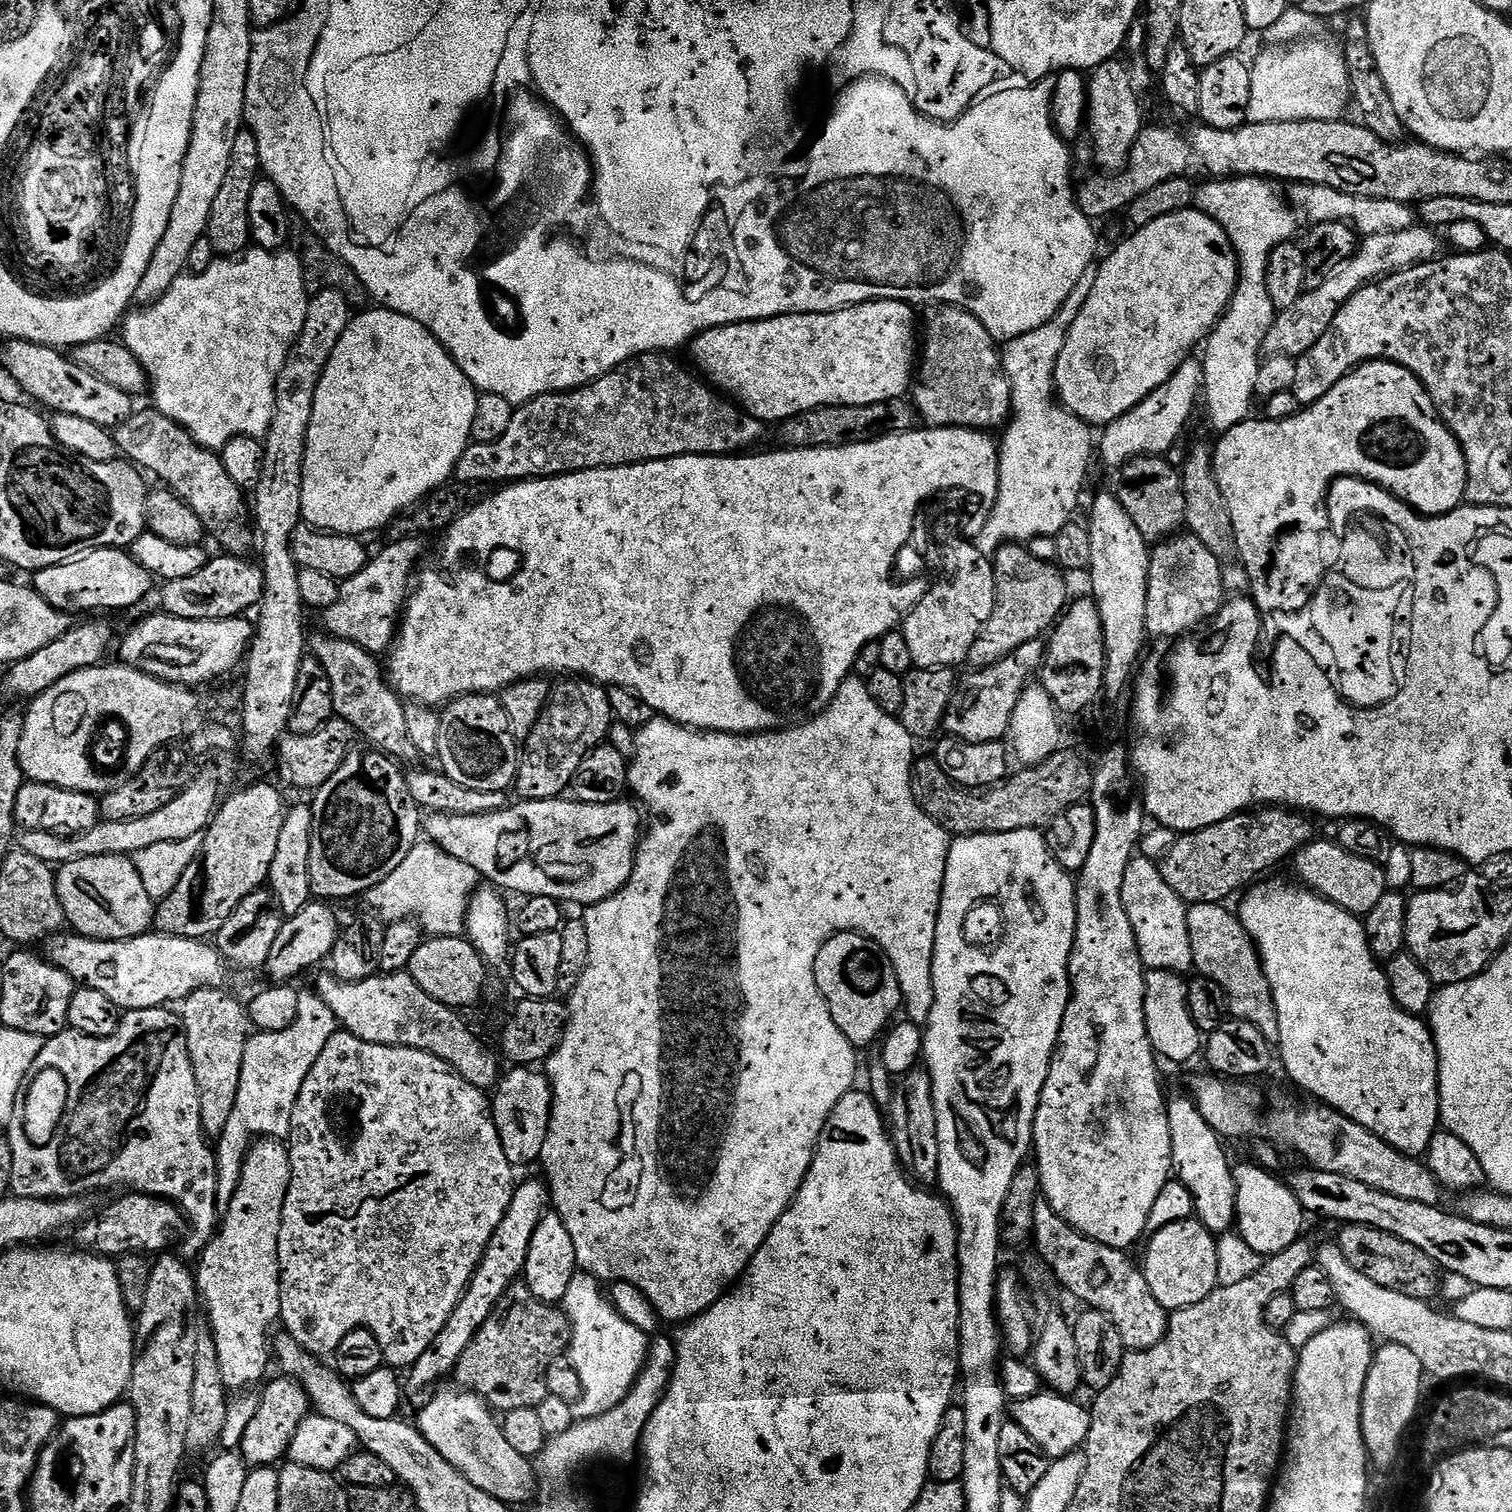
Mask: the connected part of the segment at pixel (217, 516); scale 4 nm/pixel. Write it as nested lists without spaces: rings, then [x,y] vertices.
[[[148,406],[145,412],[133,411],[115,429],[114,435],[121,453],[135,467],[145,473],[153,472],[160,479],[157,481],[163,482],[190,505],[192,512],[204,521],[205,533],[211,539],[213,536],[224,547],[221,549],[225,553],[244,558],[251,548],[253,551],[254,528],[250,523],[250,508],[245,493],[230,478],[221,457],[213,449],[203,448],[181,424],[166,418],[166,414],[152,406]]]

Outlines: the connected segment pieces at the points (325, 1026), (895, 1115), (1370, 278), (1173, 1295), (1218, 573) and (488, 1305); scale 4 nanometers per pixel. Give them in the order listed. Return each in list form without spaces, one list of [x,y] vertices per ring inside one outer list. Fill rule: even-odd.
[[[315,991],[300,992],[294,1022],[285,1030],[253,1033],[243,1051],[242,1073],[233,1113],[222,1134],[217,1137],[216,1177],[218,1198],[216,1205],[223,1216],[229,1209],[241,1180],[242,1166],[255,1138],[287,1139],[292,1131],[293,1107],[306,1075],[318,1060],[319,1054],[338,1030],[333,1011],[322,1002]]]
[[[917,1066],[899,1081],[896,1093],[892,1096],[892,1109],[887,1109],[886,1116],[890,1121],[890,1135],[892,1144],[896,1148],[896,1157],[907,1172],[909,1181],[920,1186],[932,1186],[940,1179],[938,1174],[938,1118],[934,1110],[934,1098],[932,1097],[932,1079],[927,1067]]]
[[[1413,226],[1400,230],[1398,234],[1374,234],[1363,237],[1359,241],[1356,252],[1342,266],[1335,268],[1322,282],[1322,286],[1314,286],[1305,290],[1290,306],[1290,310],[1279,310],[1276,320],[1264,339],[1263,351],[1268,356],[1291,356],[1298,358],[1306,354],[1330,330],[1330,322],[1336,317],[1341,304],[1345,304],[1351,296],[1358,294],[1369,282],[1375,282],[1393,272],[1402,272],[1405,268],[1413,268],[1416,264],[1425,264],[1428,260],[1437,259],[1441,255],[1440,240],[1435,231],[1427,226]]]
[[[1195,1218],[1176,1221],[1166,1225],[1150,1236],[1148,1253],[1142,1259],[1146,1286],[1150,1286],[1150,1294],[1158,1298],[1158,1302],[1169,1314],[1182,1310],[1186,1306],[1194,1306],[1202,1302],[1220,1284],[1218,1278],[1217,1237],[1204,1224]]]
[[[1170,536],[1151,549],[1144,597],[1144,631],[1151,639],[1172,642],[1187,637],[1203,620],[1219,616],[1225,603],[1221,557],[1210,554],[1196,536]]]
[[[543,1179],[524,1180],[516,1184],[516,1192],[510,1198],[506,1218],[498,1222],[498,1230],[494,1230],[494,1238],[490,1238],[490,1246],[486,1246],[474,1270],[472,1281],[462,1294],[458,1306],[454,1306],[450,1318],[446,1318],[446,1326],[438,1330],[434,1342],[426,1346],[422,1358],[418,1358],[418,1362],[414,1362],[407,1373],[406,1392],[409,1397],[420,1396],[427,1388],[435,1389],[435,1384],[443,1376],[453,1375],[456,1359],[462,1354],[462,1350],[466,1350],[472,1336],[480,1329],[480,1323],[491,1314],[494,1306],[498,1306],[502,1294],[506,1294],[508,1287],[523,1277],[526,1254],[530,1250],[530,1238],[534,1238],[534,1226],[538,1226],[541,1217],[549,1208],[550,1193]]]

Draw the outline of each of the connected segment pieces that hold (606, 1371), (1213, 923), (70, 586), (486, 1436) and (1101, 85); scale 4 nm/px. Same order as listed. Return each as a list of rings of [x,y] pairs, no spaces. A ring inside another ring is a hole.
[[[577,1270],[574,1278],[570,1278],[570,1286],[562,1301],[564,1313],[572,1324],[572,1343],[566,1355],[581,1382],[581,1398],[572,1405],[577,1422],[592,1420],[622,1403],[636,1385],[650,1351],[649,1333],[622,1318],[605,1289],[603,1292],[600,1288],[603,1288],[601,1281],[596,1277]]]
[[[1194,904],[1188,909],[1186,926],[1190,934],[1193,969],[1199,975],[1210,978],[1214,982],[1218,982],[1218,986],[1222,986],[1222,990],[1228,999],[1229,1013],[1235,1019],[1250,1022],[1254,1026],[1258,1026],[1258,1030],[1262,1030],[1262,1034],[1266,1034],[1268,1040],[1279,1041],[1280,1015],[1276,1009],[1274,994],[1270,990],[1270,982],[1266,978],[1264,967],[1260,961],[1260,949],[1256,947],[1250,938],[1250,934],[1242,926],[1239,915],[1233,909],[1231,912],[1228,906],[1224,904]]]
[[[95,548],[83,556],[77,556],[75,560],[40,569],[31,577],[30,584],[38,595],[50,602],[50,606],[69,614],[77,614],[96,612],[99,608],[104,612],[132,608],[147,598],[152,584],[154,588],[154,578],[133,558],[131,551]]]
[[[451,1387],[445,1392],[437,1391],[437,1396],[421,1410],[418,1419],[421,1434],[430,1446],[434,1446],[434,1450],[438,1450],[438,1454],[442,1454],[442,1458],[446,1458],[446,1462],[450,1462],[450,1466],[470,1478],[478,1490],[486,1490],[486,1494],[505,1504],[519,1506],[523,1500],[531,1498],[538,1481],[533,1465],[532,1468],[528,1465],[531,1464],[529,1457],[518,1454],[518,1450],[512,1449],[510,1442],[506,1442],[501,1421],[483,1398],[474,1392]]]
[[[1117,58],[1102,62],[1102,66],[1091,69],[1088,82],[1088,115],[1086,117],[1086,136],[1089,136],[1090,147],[1094,153],[1094,164],[1097,169],[1108,174],[1115,174],[1128,161],[1130,150],[1138,138],[1140,129],[1145,127],[1144,112],[1140,109],[1140,100],[1136,97],[1136,88],[1132,85],[1132,76],[1123,64],[1123,59]]]

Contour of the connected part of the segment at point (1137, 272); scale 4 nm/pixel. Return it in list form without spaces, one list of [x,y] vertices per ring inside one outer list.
[[[1195,206],[1174,214],[1166,214],[1166,218],[1158,218],[1155,222],[1150,222],[1150,226],[1137,228],[1131,234],[1133,236],[1129,240],[1122,241],[1105,260],[1099,261],[1100,269],[1098,278],[1094,282],[1094,290],[1090,290],[1090,298],[1086,298],[1086,302],[1082,302],[1082,310],[1078,310],[1078,318],[1074,318],[1074,322],[1066,334],[1062,354],[1058,354],[1058,362],[1054,370],[1054,382],[1056,383],[1054,395],[1057,401],[1089,426],[1113,424],[1118,418],[1122,418],[1122,414],[1134,410],[1134,406],[1142,403],[1151,392],[1158,390],[1158,386],[1162,386],[1162,382],[1169,380],[1174,374],[1174,370],[1178,370],[1178,366],[1182,366],[1182,362],[1195,353],[1192,351],[1195,350],[1196,343],[1198,343],[1198,348],[1201,341],[1216,327],[1220,315],[1228,309],[1228,303],[1232,301],[1232,295],[1236,289],[1238,265],[1236,251],[1232,249],[1230,238],[1226,238],[1226,230],[1222,230],[1222,226],[1218,226],[1218,222],[1214,218],[1202,214]]]

